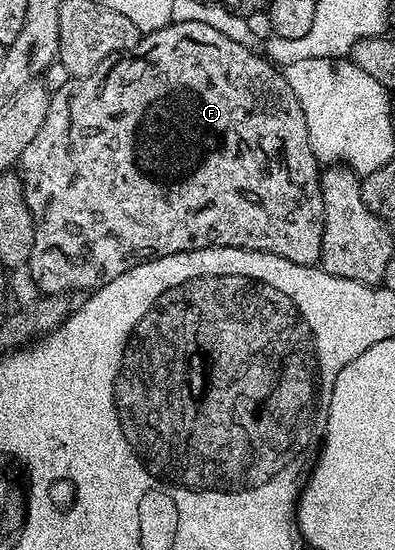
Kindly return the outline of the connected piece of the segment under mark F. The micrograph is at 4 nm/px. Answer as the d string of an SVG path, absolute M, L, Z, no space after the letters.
M171 21L164 28L141 35L131 50L117 55L109 65L97 66L83 78L70 78L64 88L51 93L48 116L44 116L44 124L40 124L36 140L24 148L20 159L22 197L34 219L34 243L28 265L43 295L70 294L74 290L93 292L116 280L116 276L128 272L139 262L149 262L151 258L163 254L179 254L209 246L259 250L301 266L318 266L321 263L324 200L320 159L314 155L310 143L304 108L300 108L300 100L296 100L296 92L292 92L285 73L261 53L253 54L250 50L249 45L230 40L206 24Z

